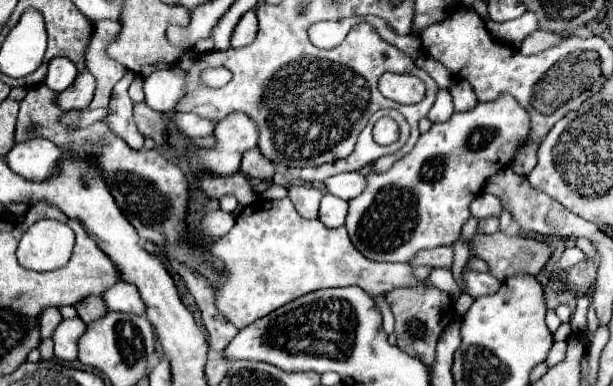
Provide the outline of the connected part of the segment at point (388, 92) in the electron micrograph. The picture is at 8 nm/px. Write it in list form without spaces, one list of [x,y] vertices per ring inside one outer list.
[[[387,72],[379,80],[379,92],[399,104],[417,104],[425,96],[425,84],[415,76]]]

